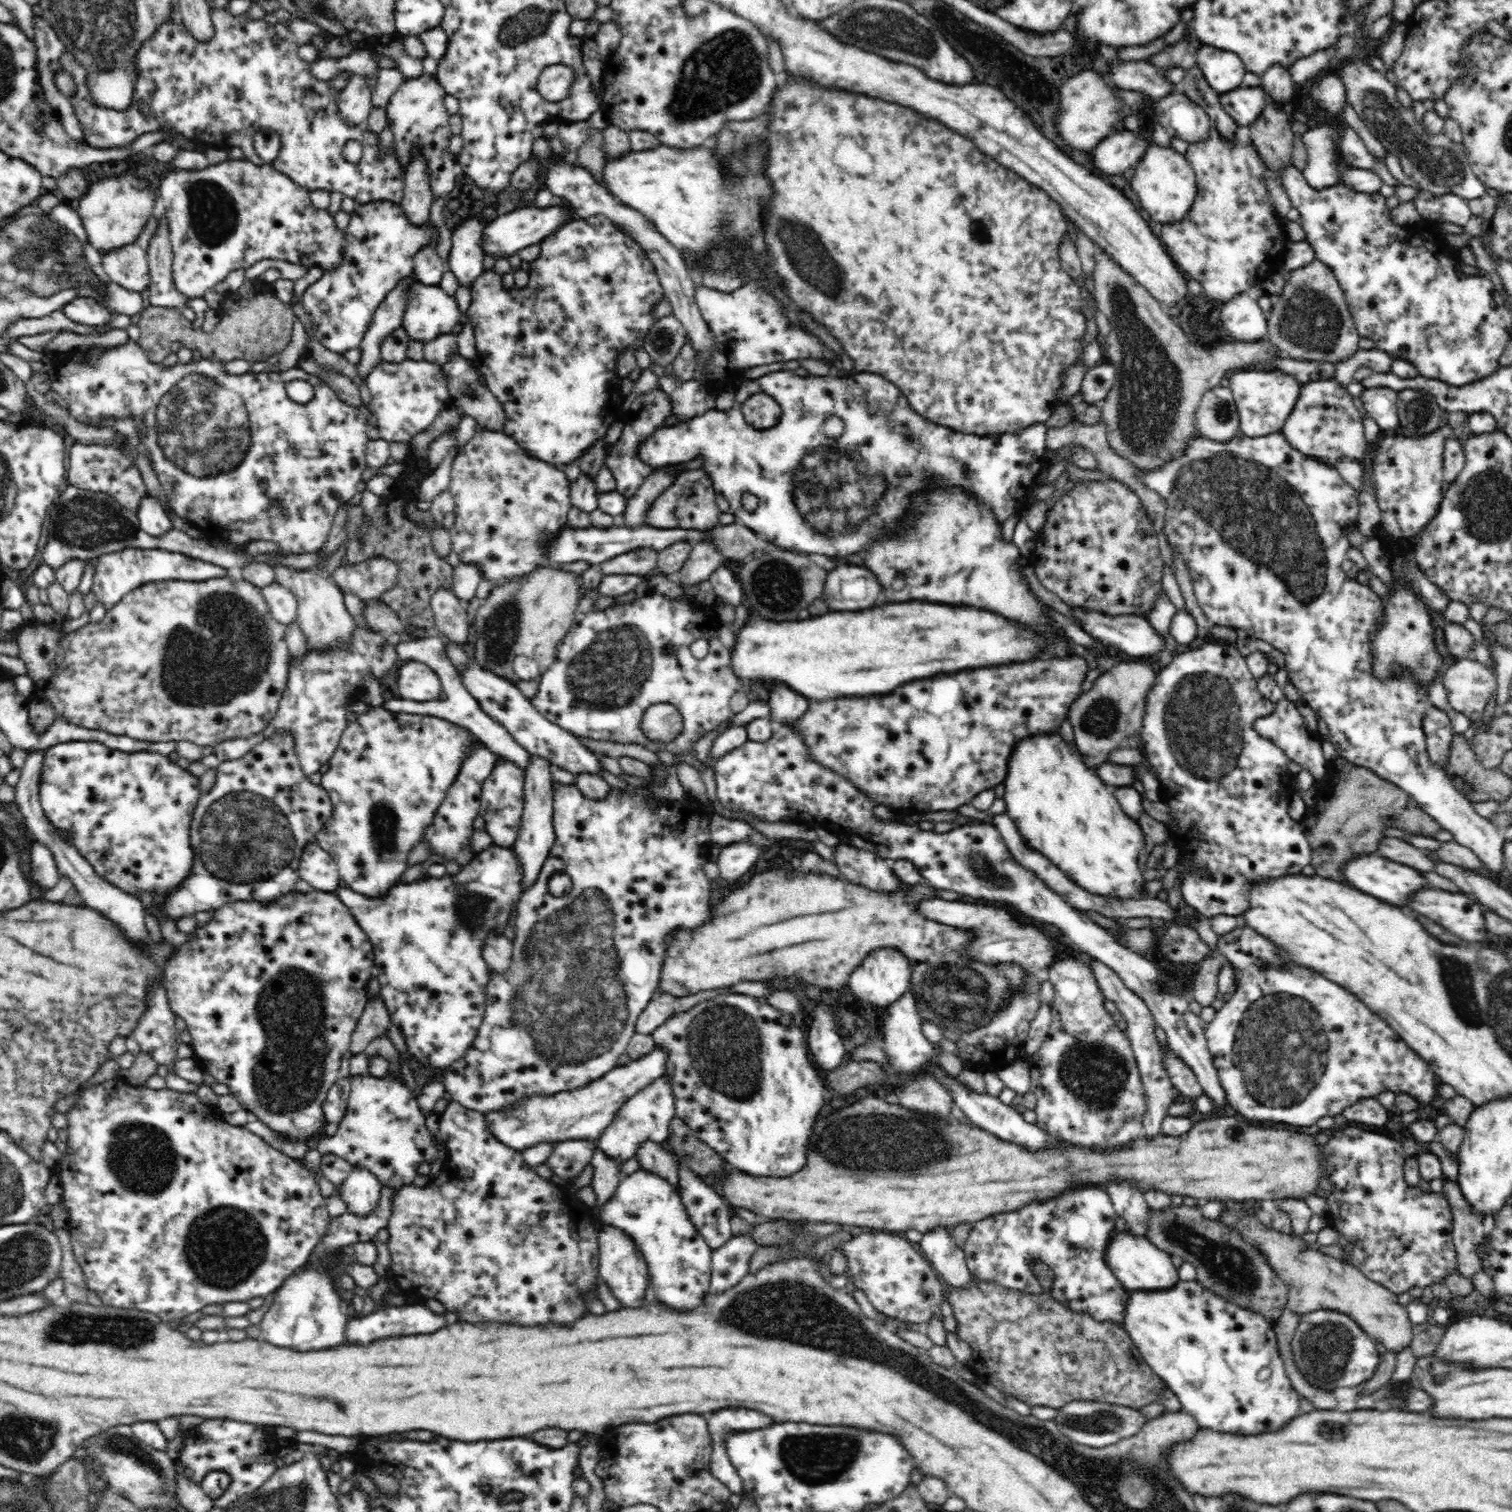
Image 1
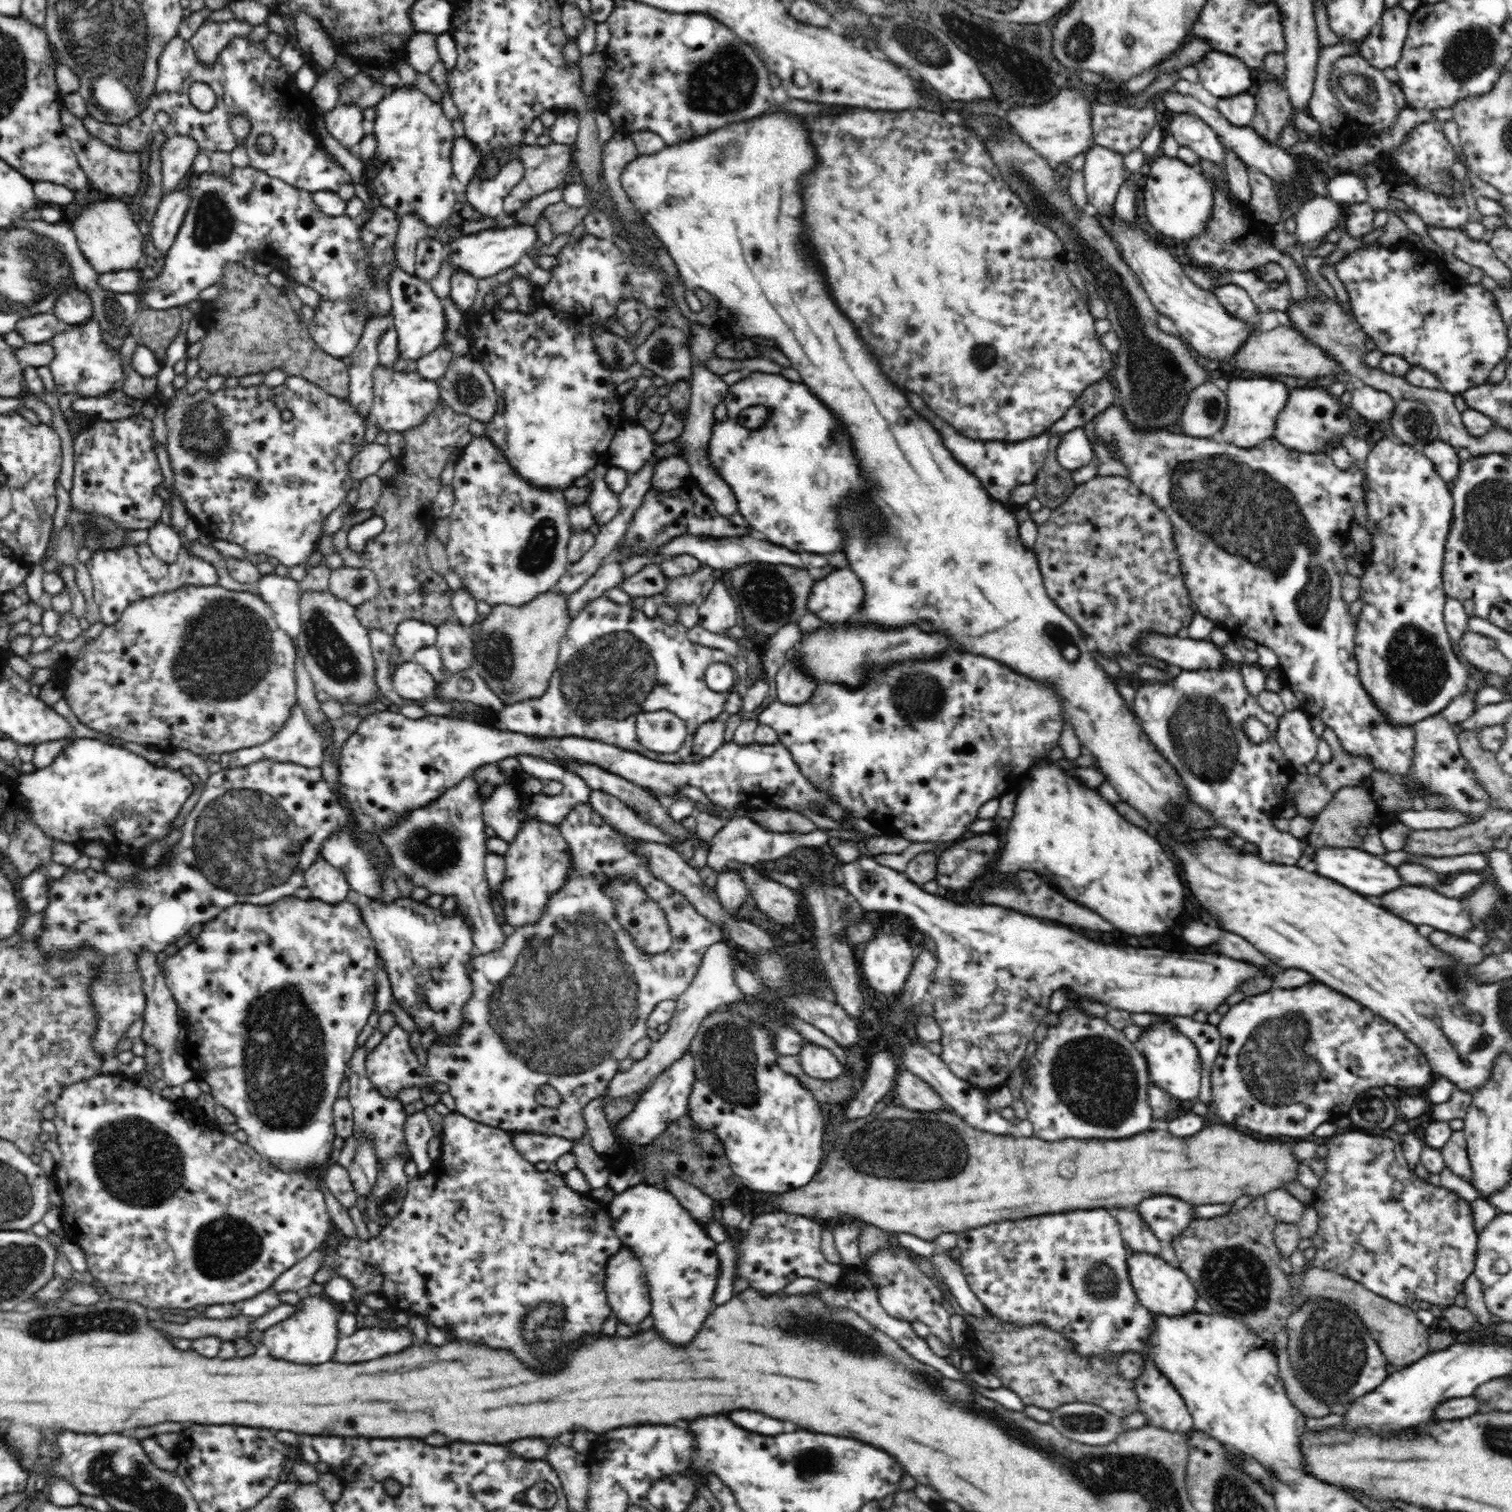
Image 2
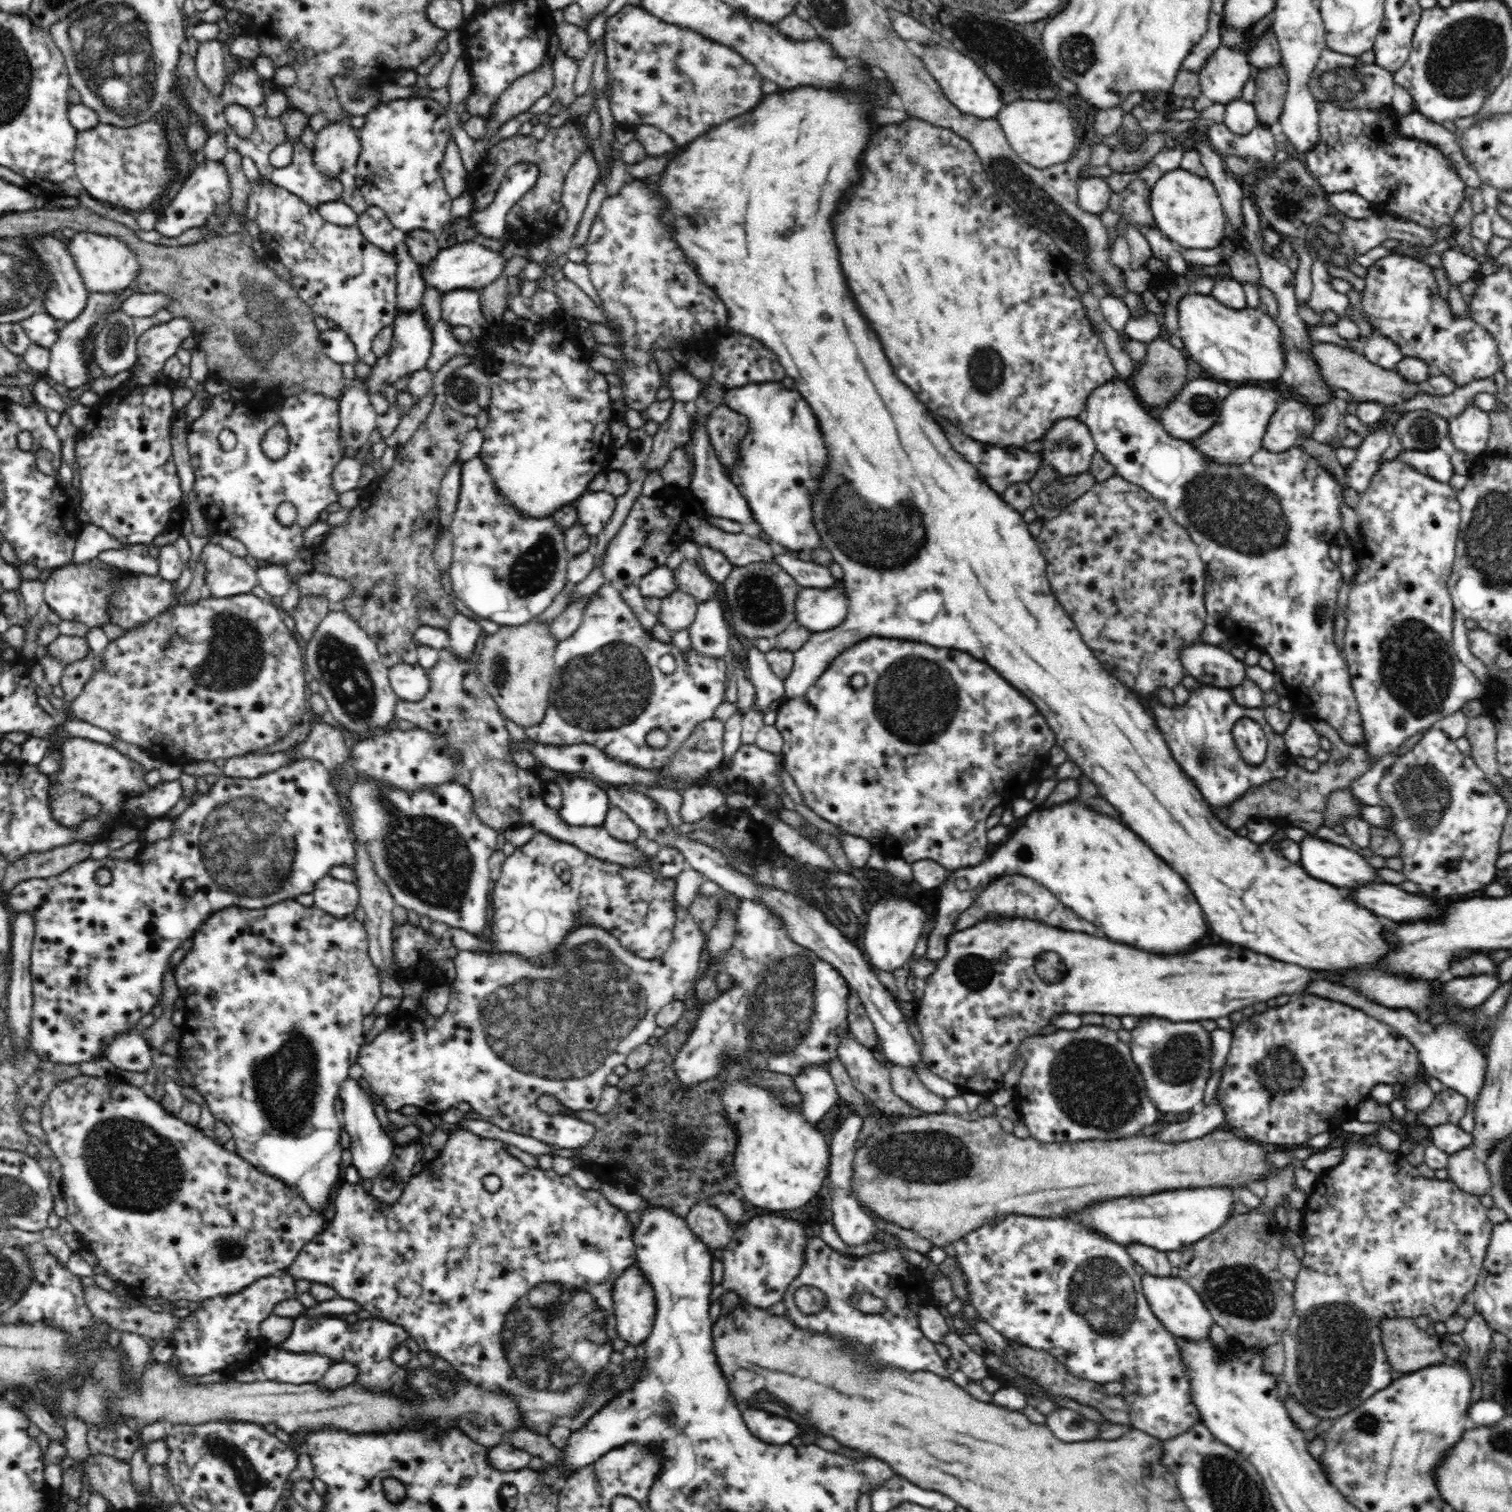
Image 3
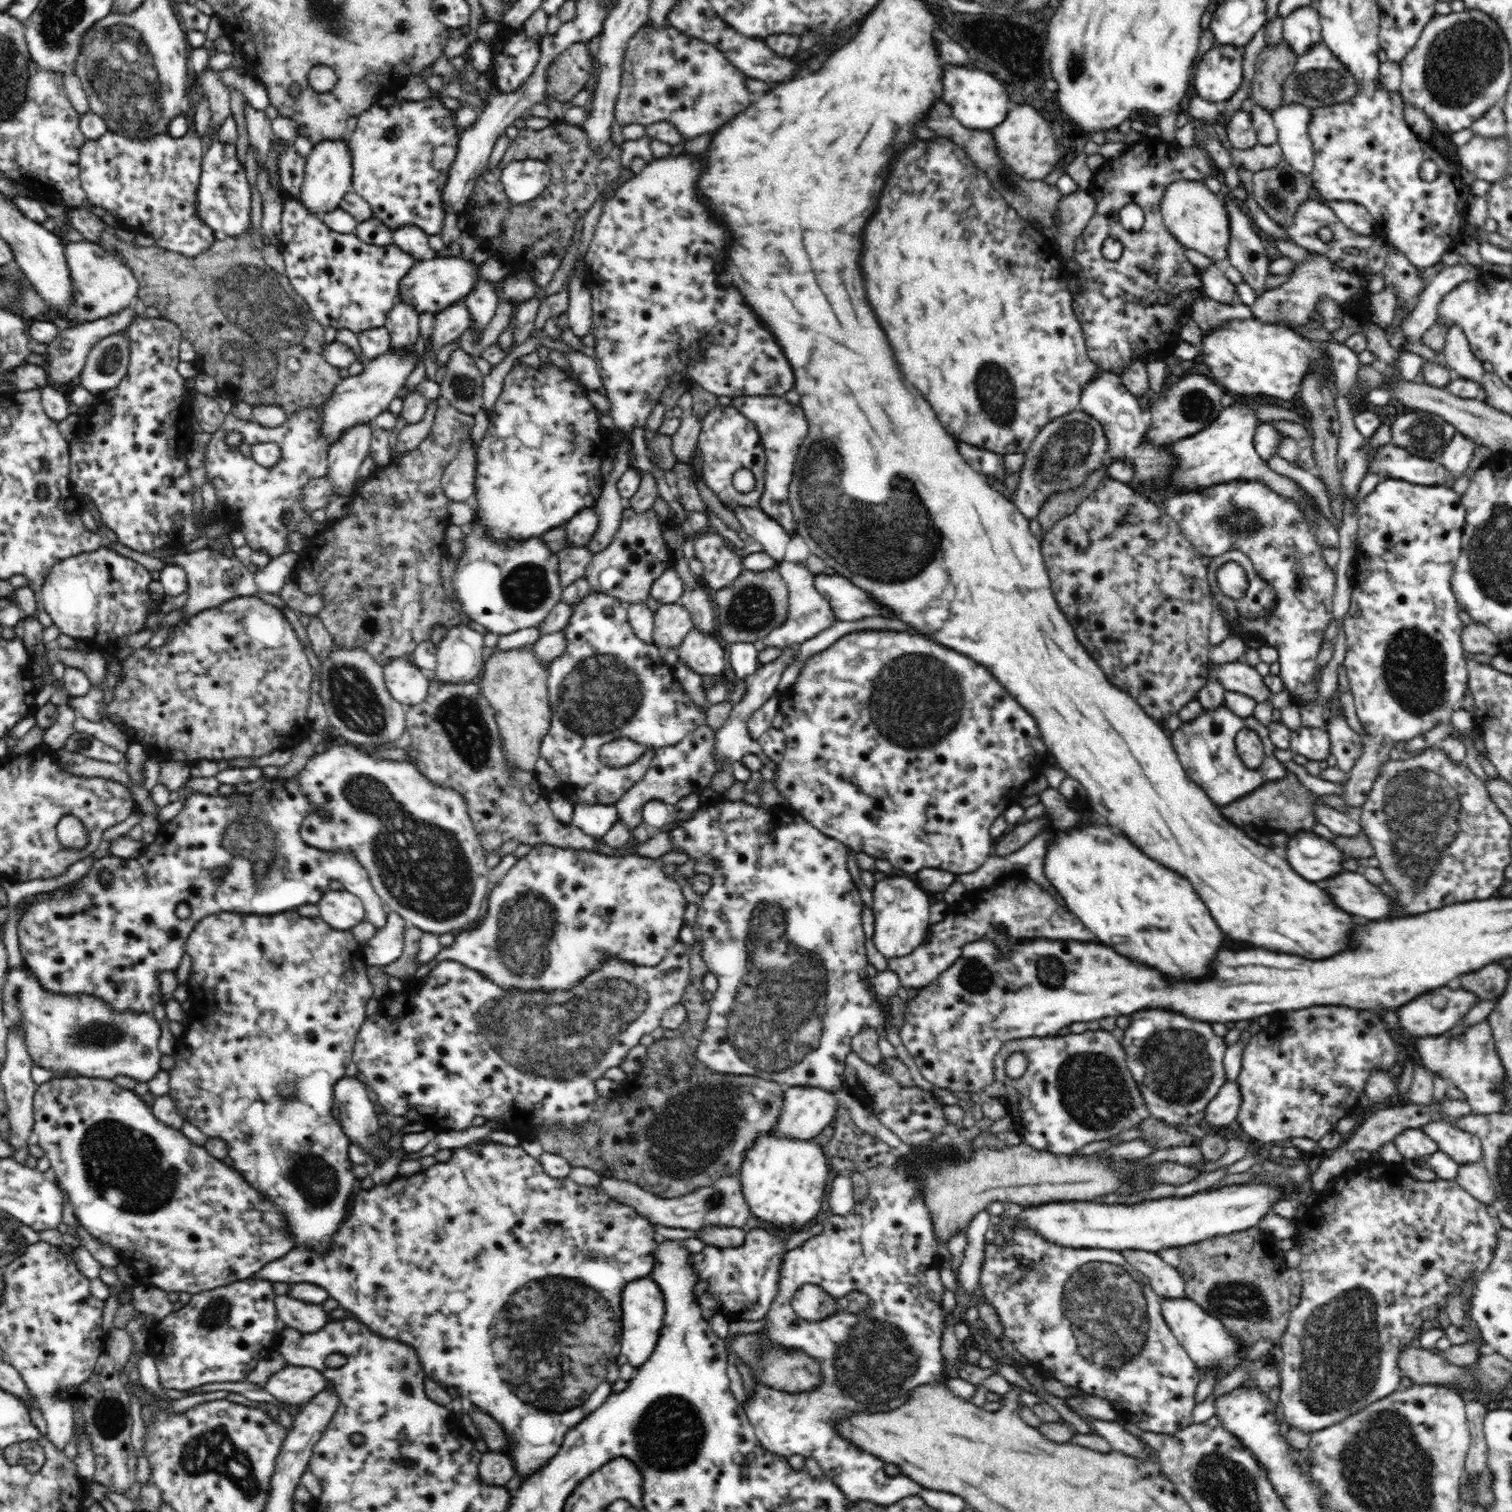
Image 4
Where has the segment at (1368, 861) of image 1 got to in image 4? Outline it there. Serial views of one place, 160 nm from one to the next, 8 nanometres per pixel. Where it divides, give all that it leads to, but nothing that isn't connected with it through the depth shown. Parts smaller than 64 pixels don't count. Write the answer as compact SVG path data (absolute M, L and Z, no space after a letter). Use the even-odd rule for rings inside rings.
M1310 831L1290 835L1287 843L1286 860L1302 878L1318 882L1338 874L1338 860L1346 860L1330 841Z

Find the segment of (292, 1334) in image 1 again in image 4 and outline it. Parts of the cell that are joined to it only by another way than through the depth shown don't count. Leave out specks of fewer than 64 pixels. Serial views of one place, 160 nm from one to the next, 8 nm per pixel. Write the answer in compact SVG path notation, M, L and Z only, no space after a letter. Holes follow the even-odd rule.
M291 1364L271 1375L266 1383L265 1389L276 1400L291 1404L298 1410L328 1386L321 1372L307 1366Z

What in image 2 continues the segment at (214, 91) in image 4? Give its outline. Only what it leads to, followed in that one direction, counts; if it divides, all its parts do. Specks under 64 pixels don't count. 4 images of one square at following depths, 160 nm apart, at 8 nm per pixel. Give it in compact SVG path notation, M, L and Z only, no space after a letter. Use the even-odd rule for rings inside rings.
M234 18L226 22L208 22L206 19L189 41L197 59L206 66L212 66L234 36L247 37L253 27Z

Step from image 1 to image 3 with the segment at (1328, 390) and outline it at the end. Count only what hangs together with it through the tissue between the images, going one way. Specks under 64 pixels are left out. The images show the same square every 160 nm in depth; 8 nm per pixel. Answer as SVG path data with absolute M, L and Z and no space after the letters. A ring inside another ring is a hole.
M1288 399L1279 403L1270 417L1262 444L1268 452L1284 452L1301 444L1301 438L1311 437L1318 422L1314 413L1318 409L1309 403Z

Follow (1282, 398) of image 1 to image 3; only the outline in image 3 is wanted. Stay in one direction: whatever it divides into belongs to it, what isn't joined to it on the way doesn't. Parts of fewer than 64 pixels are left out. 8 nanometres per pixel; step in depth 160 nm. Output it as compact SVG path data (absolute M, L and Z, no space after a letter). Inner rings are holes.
M1254 384L1231 385L1228 396L1223 399L1216 424L1205 434L1191 441L1197 452L1201 452L1208 462L1218 464L1244 464L1258 450L1263 448L1262 439L1266 434L1270 417L1279 406L1275 386L1254 386Z

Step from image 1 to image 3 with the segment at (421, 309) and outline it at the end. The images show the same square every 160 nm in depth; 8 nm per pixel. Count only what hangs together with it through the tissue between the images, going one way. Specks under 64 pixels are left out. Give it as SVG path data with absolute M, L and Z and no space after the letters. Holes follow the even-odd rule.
M374 204L357 218L358 229L372 244L378 248L394 253L396 238L392 236L394 226L389 222L386 214ZM421 304L406 314L399 314L392 324L393 339L384 357L378 359L376 364L371 367L371 375L365 379L365 386L367 391L371 394L382 392L386 386L394 384L396 380L404 376L409 376L412 372L425 368L425 364L431 355L431 348L433 345L432 328L427 326L423 319L423 312L421 311Z

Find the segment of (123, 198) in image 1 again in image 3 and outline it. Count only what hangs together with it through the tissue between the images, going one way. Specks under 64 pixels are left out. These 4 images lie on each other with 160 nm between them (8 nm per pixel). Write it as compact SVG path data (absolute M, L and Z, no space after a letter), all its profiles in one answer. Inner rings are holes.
M80 232L70 238L69 249L84 287L88 293L116 293L120 295L135 280L139 273L139 262L127 244L113 236Z

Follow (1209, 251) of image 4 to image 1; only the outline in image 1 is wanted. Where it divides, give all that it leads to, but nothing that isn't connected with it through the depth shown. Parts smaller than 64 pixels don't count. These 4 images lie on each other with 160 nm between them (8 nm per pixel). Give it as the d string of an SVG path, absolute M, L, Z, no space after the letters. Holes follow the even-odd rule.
M1151 144L1136 168L1135 176L1130 181L1131 188L1138 195L1140 206L1149 217L1161 225L1184 221L1198 195L1196 174L1184 155L1169 148Z

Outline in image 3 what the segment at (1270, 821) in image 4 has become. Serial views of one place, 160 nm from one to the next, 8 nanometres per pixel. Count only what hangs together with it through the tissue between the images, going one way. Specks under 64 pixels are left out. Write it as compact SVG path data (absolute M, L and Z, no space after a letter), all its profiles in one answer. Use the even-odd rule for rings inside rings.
M1312 720L1312 722L1316 732L1328 738L1332 748L1329 760L1322 763L1318 771L1308 775L1303 768L1296 765L1290 766L1287 774L1282 778L1270 780L1259 787L1249 788L1238 800L1228 806L1213 807L1214 816L1235 831L1247 825L1248 818L1269 818L1278 825L1296 826L1310 834L1318 832L1324 825L1329 794L1346 788L1350 789L1351 782L1370 770L1378 759L1370 759L1365 747L1344 742L1336 729L1326 723L1326 720Z

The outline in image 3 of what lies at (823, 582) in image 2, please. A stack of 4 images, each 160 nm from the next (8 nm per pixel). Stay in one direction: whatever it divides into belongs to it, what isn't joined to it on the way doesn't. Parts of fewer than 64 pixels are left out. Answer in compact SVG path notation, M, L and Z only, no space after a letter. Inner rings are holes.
M844 585L832 588L801 586L795 600L795 625L811 633L837 628L847 615L848 594Z

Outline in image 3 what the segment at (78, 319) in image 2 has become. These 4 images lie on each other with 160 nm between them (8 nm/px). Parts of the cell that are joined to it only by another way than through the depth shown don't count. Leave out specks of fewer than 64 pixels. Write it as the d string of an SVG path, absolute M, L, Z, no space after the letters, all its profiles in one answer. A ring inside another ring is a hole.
M41 235L32 237L35 237L35 239L31 241L28 241L26 236L22 237L19 247L23 245L25 248L29 248L37 256L37 261L41 264L41 268L54 281L54 284L50 284L50 288L45 294L45 300L43 301L45 304L44 312L57 319L60 324L72 322L85 309L89 296L76 263L72 255L66 251L66 245L54 236Z

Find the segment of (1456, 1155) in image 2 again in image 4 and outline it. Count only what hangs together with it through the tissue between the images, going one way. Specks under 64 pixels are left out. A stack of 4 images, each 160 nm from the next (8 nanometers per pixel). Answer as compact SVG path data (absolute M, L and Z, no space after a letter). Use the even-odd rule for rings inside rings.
M1483 1161L1460 1164L1458 1173L1457 1184L1476 1200L1482 1201L1485 1205L1497 1201L1494 1187Z

